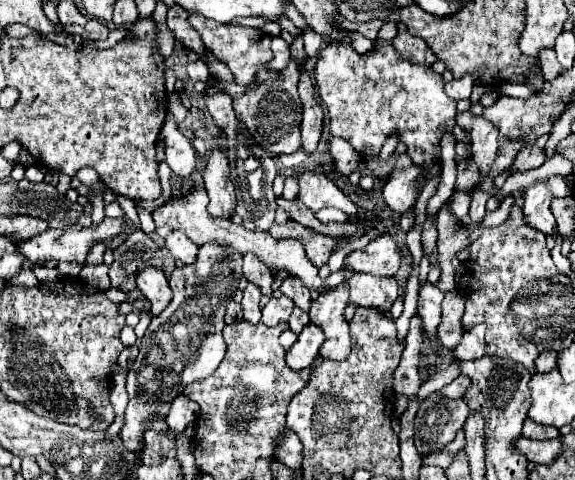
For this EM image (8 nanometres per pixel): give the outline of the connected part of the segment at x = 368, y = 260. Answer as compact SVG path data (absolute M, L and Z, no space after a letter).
M382 235L370 241L364 249L352 251L346 257L346 267L356 273L394 277L400 267L400 251L390 235Z

